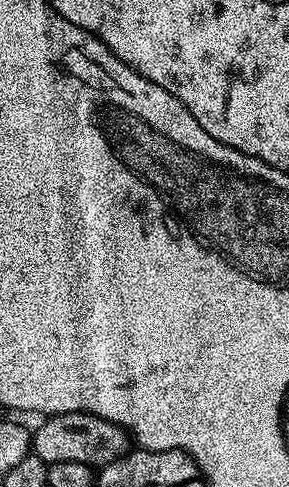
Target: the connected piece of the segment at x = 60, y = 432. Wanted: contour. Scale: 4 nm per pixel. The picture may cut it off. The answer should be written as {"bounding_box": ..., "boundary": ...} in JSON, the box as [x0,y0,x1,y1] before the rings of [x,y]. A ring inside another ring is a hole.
{"bounding_box":[31,412,130,466],"boundary":[[[61,412],[59,416],[49,416],[39,421],[36,432],[31,433],[31,451],[47,465],[54,462],[82,462],[93,466],[103,466],[114,462],[130,448],[130,436],[119,424],[110,422],[106,418],[98,418],[89,412]]]}

